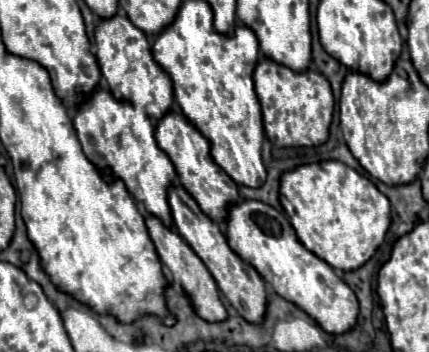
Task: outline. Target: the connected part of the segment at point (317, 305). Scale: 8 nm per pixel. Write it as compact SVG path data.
M242 200L228 212L226 236L230 248L234 248L242 260L254 266L278 296L304 310L324 332L338 336L354 328L358 320L358 298L354 296L352 288L336 276L330 264L312 254L298 240L284 212L258 200Z

